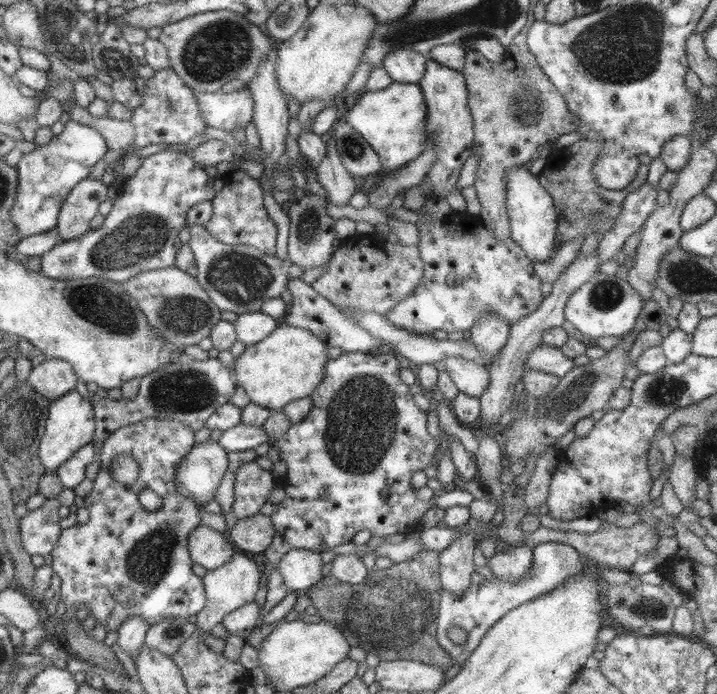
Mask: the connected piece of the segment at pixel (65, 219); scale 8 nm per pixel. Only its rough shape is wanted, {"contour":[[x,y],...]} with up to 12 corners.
{"contour":[[91,177],[71,188],[55,225],[61,241],[90,229],[108,186]]}

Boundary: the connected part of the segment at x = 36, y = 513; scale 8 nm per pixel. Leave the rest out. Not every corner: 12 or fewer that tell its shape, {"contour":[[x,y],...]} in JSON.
{"contour":[[57,497],[18,519],[27,554],[51,554],[62,531]]}

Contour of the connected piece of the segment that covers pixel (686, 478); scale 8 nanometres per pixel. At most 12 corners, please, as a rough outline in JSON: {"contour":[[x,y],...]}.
{"contour":[[675,452],[668,482],[686,509],[695,500],[694,460]]}

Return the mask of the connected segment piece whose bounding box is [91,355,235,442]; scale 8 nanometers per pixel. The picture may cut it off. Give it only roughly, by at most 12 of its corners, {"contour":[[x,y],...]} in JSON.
{"contour":[[187,355],[141,377],[118,402],[92,394],[95,430],[143,418],[203,427],[235,390],[217,358]]}

